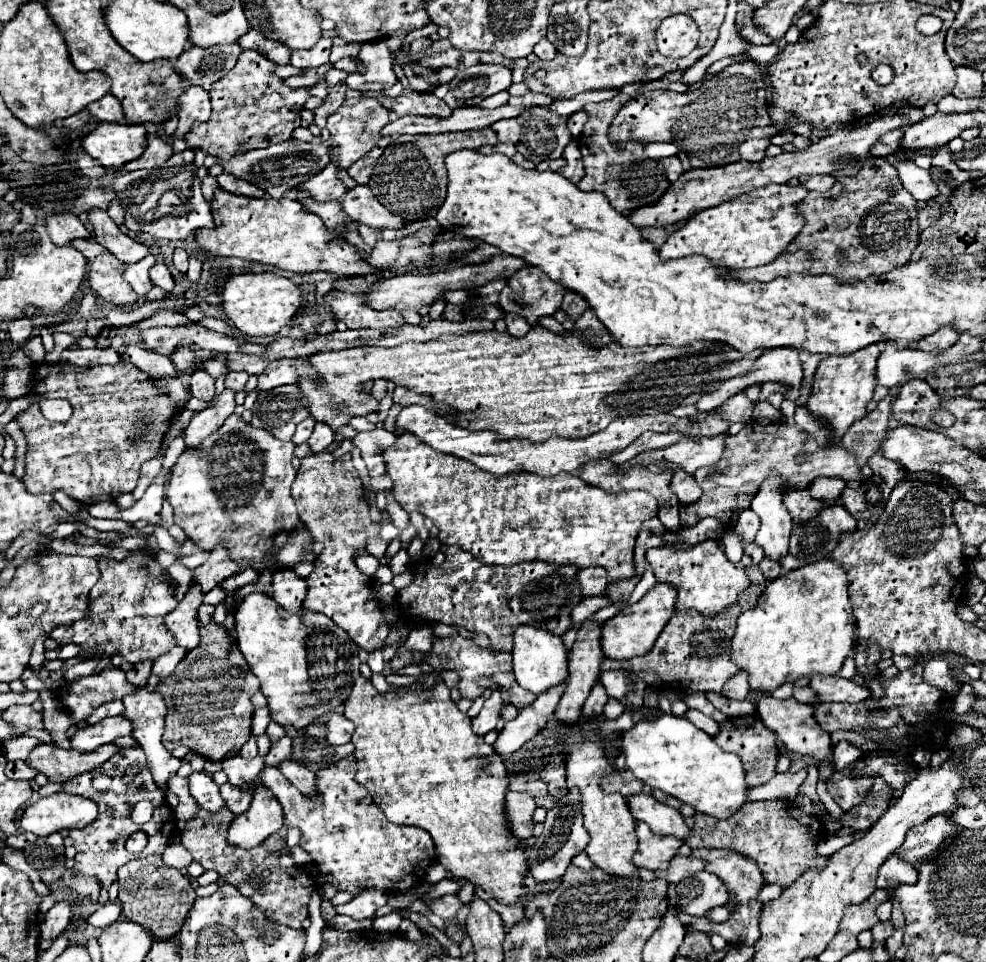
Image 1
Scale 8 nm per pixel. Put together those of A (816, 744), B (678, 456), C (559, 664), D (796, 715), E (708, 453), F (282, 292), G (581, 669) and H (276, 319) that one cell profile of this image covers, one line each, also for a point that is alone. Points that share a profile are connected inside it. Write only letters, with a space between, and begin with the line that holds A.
A D
B E
C
F H
G

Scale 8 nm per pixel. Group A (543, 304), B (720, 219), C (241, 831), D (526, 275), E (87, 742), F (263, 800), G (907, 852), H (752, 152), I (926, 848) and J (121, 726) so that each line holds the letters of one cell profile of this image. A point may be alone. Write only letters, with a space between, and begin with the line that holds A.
A D
B
C F
E J
G I
H

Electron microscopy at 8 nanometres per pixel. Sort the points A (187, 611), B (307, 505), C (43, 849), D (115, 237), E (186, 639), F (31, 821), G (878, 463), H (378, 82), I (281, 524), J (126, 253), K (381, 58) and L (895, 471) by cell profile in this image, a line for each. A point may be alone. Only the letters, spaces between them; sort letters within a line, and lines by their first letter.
A E
B
C
D J
F
G L
H K
I

